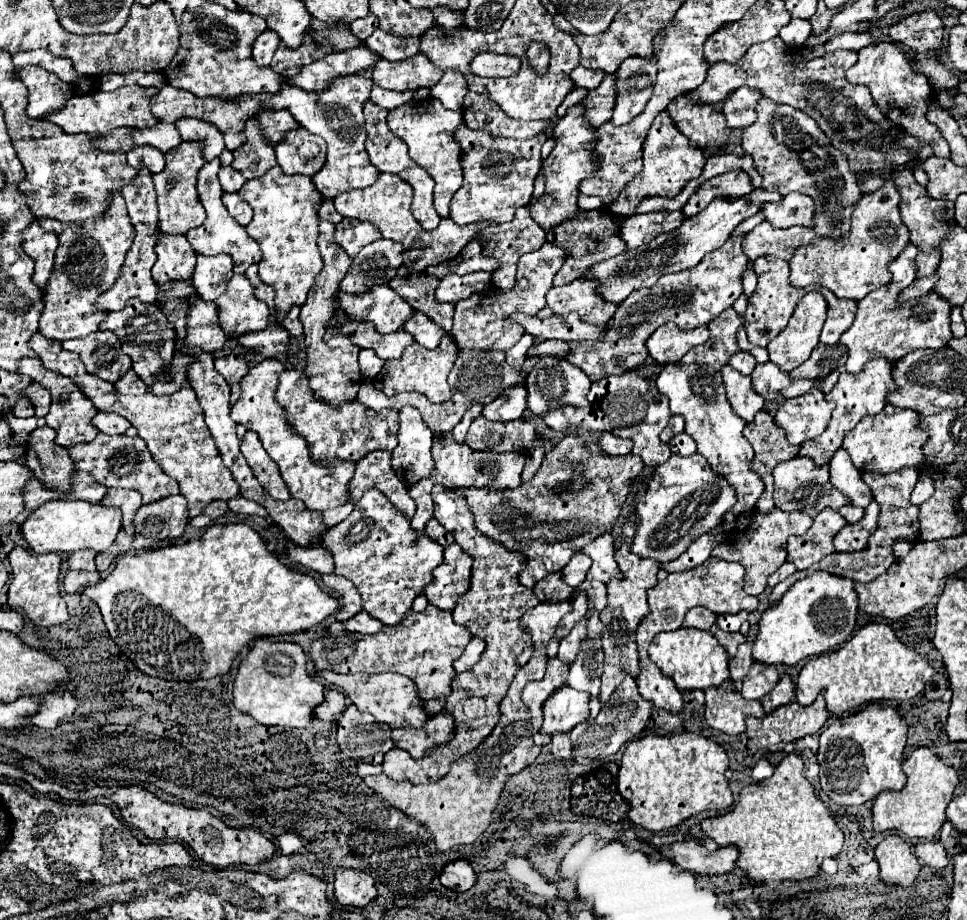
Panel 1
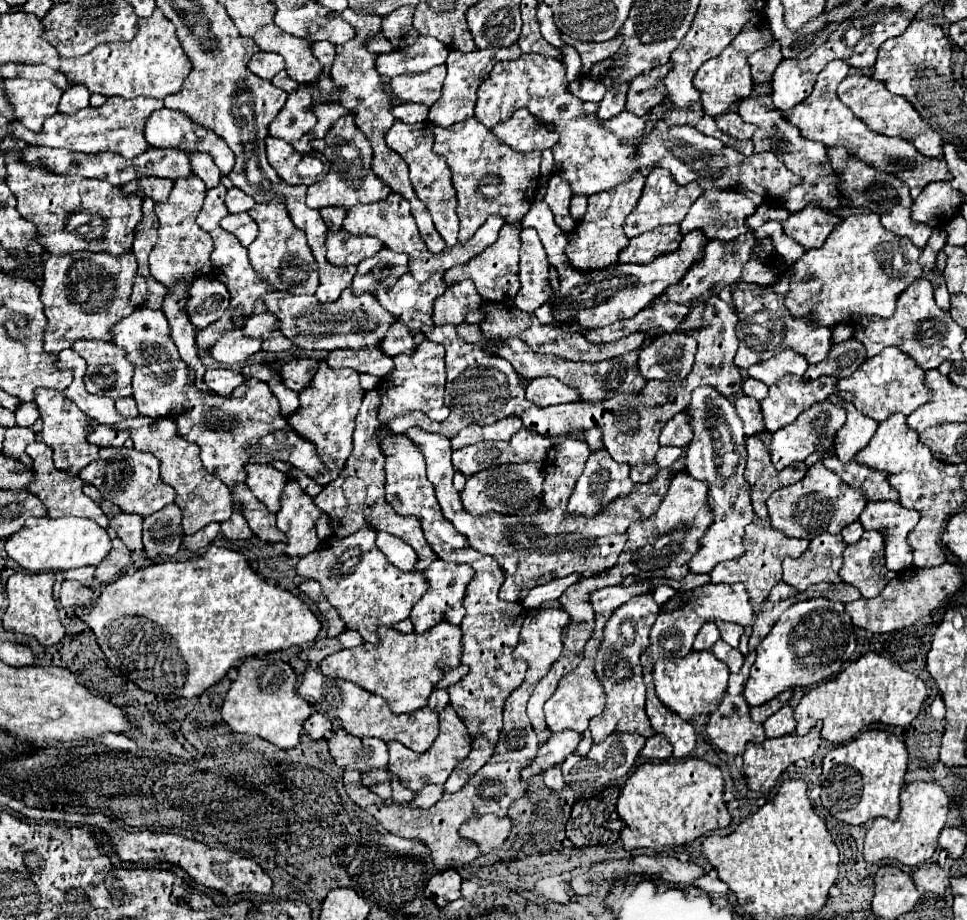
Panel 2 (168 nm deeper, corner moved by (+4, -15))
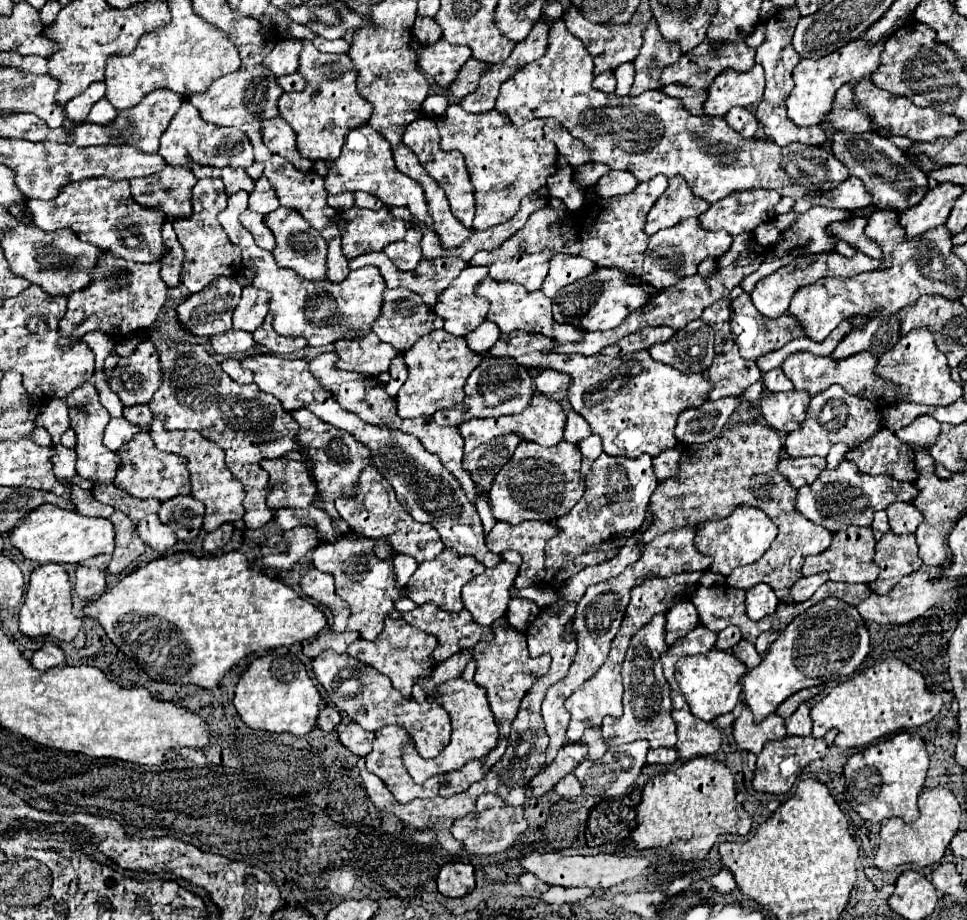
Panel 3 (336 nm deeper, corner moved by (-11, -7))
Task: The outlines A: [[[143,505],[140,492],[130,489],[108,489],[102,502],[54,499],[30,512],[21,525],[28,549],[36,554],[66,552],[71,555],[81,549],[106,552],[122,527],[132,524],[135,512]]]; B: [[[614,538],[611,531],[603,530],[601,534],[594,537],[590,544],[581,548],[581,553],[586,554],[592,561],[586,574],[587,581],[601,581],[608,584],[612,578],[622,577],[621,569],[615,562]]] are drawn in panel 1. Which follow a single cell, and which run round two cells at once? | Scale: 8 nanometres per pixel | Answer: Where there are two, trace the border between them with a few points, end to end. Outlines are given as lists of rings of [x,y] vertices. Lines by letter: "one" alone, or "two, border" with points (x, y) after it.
A: two, border (99, 503), (104, 505), (114, 504), (120, 510), (122, 526)
B: one

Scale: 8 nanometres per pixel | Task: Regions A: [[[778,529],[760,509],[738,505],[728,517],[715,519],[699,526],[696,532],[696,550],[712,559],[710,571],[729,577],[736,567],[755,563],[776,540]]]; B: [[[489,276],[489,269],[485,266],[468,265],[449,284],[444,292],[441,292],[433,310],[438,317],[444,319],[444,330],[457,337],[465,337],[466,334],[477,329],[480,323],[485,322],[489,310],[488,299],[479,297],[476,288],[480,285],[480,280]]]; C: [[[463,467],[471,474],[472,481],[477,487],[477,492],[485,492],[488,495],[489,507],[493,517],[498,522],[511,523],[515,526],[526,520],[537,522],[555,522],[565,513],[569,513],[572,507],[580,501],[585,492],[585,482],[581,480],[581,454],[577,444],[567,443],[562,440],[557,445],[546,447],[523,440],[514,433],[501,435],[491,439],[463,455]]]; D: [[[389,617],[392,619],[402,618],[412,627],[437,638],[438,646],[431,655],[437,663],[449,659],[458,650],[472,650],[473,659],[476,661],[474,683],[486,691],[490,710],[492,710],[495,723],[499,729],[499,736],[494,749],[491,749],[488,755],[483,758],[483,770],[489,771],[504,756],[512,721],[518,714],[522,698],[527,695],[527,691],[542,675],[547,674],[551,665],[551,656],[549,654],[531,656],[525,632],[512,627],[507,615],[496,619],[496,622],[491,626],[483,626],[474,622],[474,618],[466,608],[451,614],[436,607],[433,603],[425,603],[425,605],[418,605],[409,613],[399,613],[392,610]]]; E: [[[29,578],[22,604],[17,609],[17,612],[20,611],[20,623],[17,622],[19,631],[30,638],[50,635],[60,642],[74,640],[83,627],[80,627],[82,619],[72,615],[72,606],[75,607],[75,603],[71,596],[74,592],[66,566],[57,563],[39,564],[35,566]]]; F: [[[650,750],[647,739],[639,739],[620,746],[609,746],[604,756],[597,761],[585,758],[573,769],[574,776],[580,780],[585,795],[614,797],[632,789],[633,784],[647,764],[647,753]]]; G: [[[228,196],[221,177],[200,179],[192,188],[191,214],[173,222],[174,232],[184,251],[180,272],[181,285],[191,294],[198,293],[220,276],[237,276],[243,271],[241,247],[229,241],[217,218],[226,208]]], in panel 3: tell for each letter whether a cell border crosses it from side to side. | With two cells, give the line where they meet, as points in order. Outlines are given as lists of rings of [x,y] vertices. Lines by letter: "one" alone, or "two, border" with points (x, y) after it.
A: one
B: one
C: two, border (522, 439), (516, 447), (515, 455), (497, 471), (486, 493)
D: two, border (491, 626), (490, 639), (488, 641), (480, 640), (470, 649)
E: one
F: one
G: one

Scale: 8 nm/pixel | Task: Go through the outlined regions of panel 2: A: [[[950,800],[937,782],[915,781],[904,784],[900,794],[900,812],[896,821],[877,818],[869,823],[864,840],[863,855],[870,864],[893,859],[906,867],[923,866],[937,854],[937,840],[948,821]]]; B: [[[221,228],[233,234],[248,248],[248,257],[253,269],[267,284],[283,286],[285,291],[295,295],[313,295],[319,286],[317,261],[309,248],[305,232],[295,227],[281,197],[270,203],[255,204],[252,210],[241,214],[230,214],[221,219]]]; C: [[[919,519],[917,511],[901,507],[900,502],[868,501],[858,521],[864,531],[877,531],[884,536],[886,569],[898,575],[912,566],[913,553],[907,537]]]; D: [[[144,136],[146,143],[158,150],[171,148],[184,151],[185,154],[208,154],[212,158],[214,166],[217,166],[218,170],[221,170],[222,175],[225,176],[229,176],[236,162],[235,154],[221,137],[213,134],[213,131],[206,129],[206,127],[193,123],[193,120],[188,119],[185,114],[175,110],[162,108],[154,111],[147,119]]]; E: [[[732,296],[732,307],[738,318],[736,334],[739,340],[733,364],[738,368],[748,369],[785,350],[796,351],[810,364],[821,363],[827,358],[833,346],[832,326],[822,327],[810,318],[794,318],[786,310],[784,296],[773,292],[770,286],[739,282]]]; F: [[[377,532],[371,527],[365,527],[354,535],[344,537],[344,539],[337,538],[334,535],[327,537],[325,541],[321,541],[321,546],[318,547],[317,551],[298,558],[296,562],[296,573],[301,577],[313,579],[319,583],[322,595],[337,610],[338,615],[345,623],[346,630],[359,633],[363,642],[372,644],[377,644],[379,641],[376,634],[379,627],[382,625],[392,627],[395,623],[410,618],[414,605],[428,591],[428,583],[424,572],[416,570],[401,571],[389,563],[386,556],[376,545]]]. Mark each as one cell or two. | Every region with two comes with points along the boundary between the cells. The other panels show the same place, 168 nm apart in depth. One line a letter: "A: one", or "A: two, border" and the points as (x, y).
A: one
B: two, border (248, 212), (248, 215), (257, 226), (257, 236), (248, 248)
C: one
D: one
E: one
F: one

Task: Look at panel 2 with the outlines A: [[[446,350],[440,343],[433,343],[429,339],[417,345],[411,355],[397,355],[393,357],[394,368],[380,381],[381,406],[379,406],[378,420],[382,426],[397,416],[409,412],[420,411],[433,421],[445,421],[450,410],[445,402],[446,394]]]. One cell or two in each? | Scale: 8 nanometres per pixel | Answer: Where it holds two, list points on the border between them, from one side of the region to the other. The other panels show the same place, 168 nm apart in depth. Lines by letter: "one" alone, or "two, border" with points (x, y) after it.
A: one

